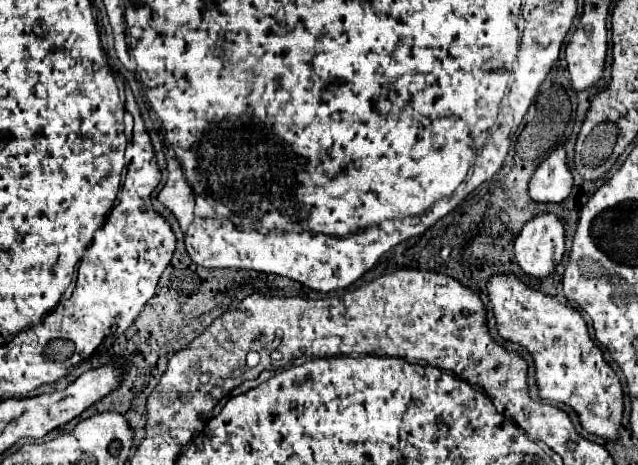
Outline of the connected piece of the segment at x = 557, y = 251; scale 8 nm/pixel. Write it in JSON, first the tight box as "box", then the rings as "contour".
{"box":[515,213,565,277],"contour":[[[541,213],[525,223],[515,239],[515,259],[531,277],[547,277],[555,271],[565,251],[565,227],[553,213]]]}

